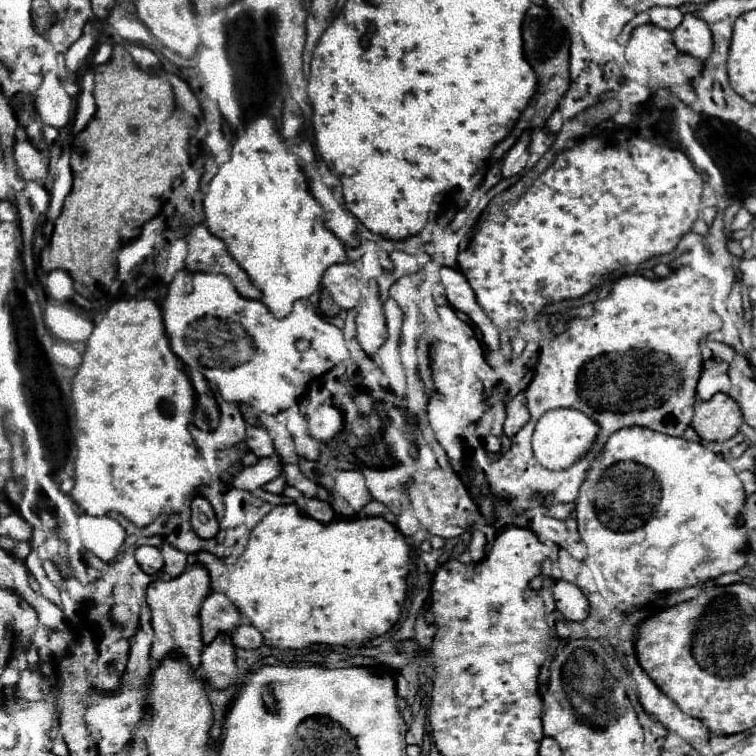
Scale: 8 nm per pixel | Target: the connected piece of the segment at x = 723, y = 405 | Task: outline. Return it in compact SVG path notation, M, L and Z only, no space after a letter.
M716 393L712 399L702 401L696 407L692 427L704 441L726 441L742 423L742 413L736 401L724 393Z

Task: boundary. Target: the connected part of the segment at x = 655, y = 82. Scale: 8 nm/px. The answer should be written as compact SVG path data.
M646 23L646 25L640 25L632 31L630 35L630 41L626 45L626 61L640 69L642 75L640 75L640 83L646 83L650 85L652 89L656 87L664 87L664 89L670 89L674 85L682 85L684 81L688 79L694 79L700 71L700 61L696 57L690 57L690 55L684 55L680 53L674 43L672 43L672 35L652 23Z

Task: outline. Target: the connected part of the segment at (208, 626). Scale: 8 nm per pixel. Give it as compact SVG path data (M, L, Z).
M210 591L200 609L202 623L202 639L210 643L220 633L230 633L236 625L240 625L242 615L236 605L222 591Z

